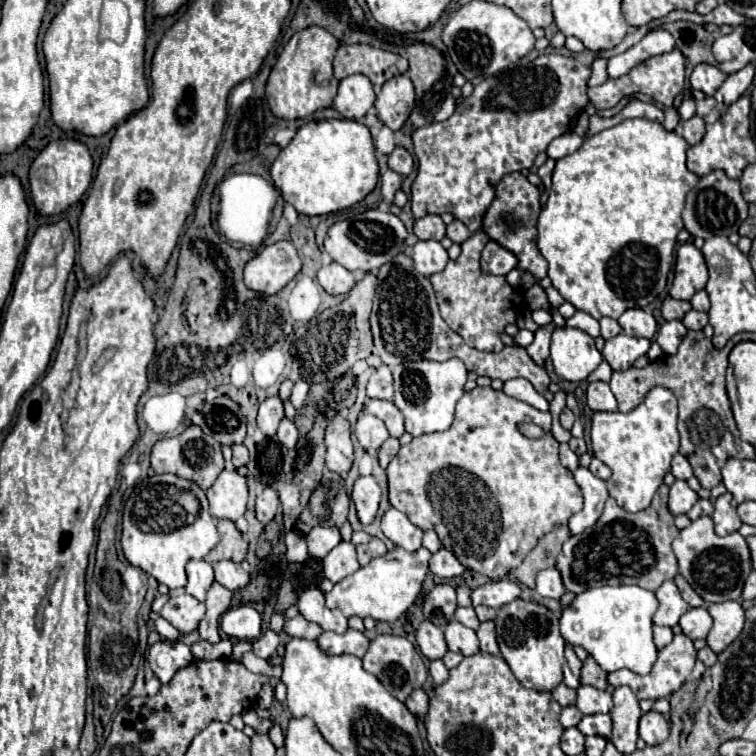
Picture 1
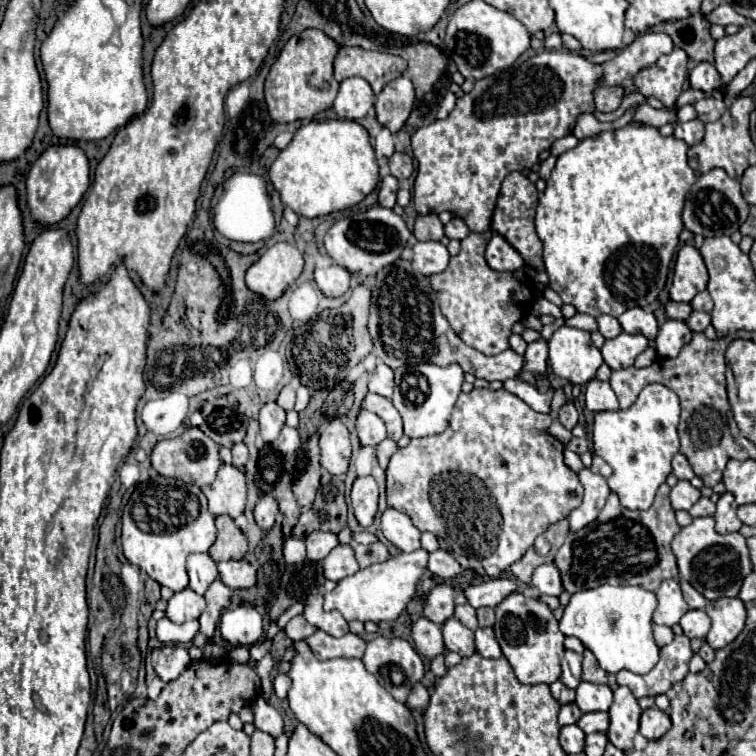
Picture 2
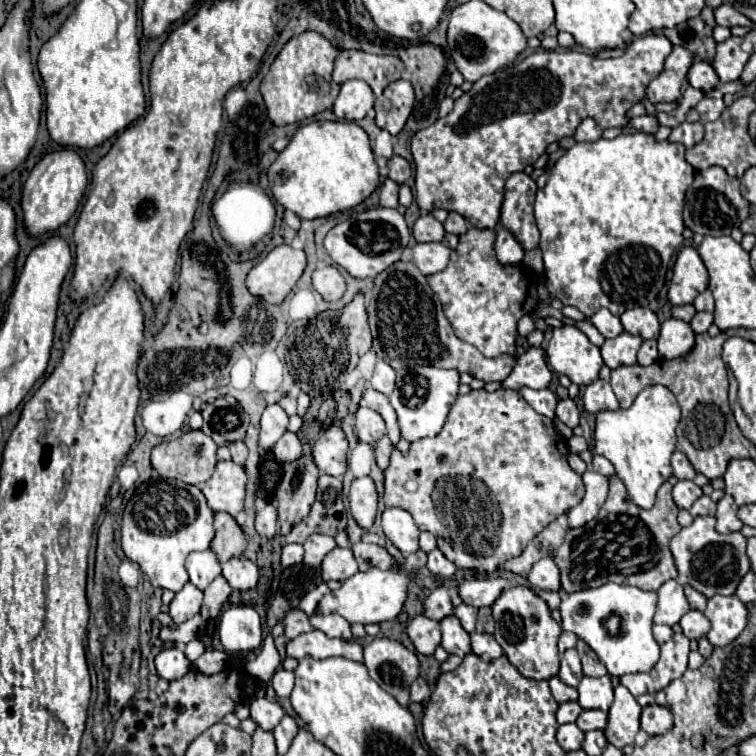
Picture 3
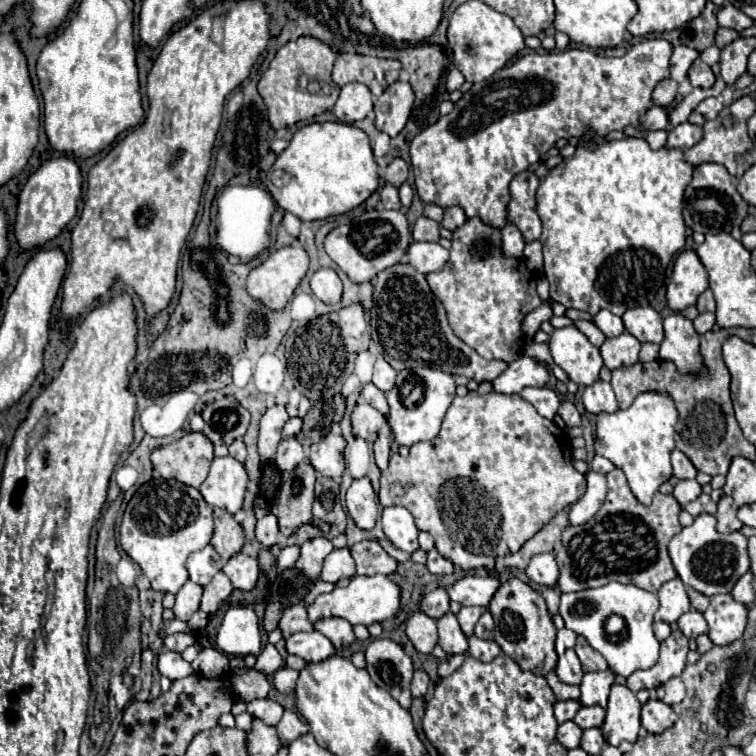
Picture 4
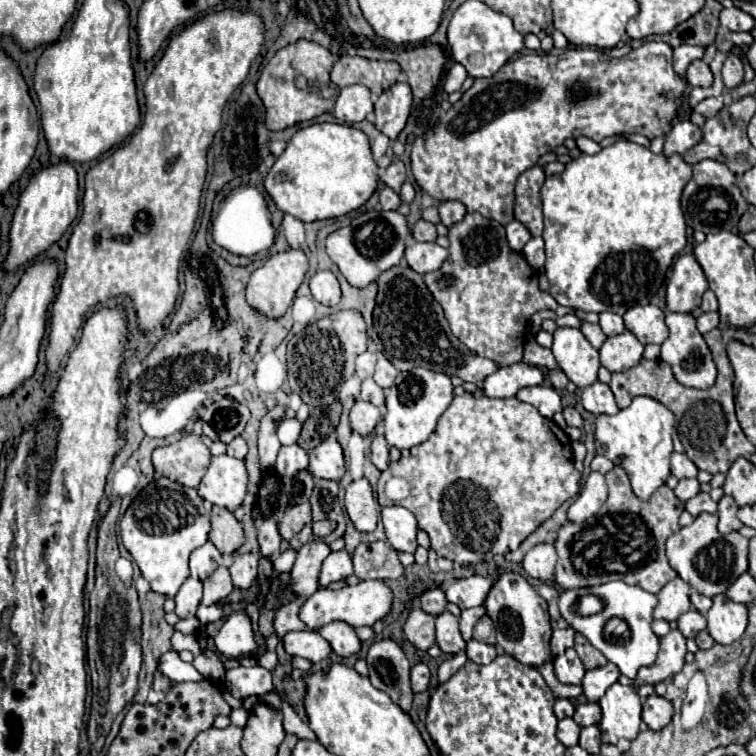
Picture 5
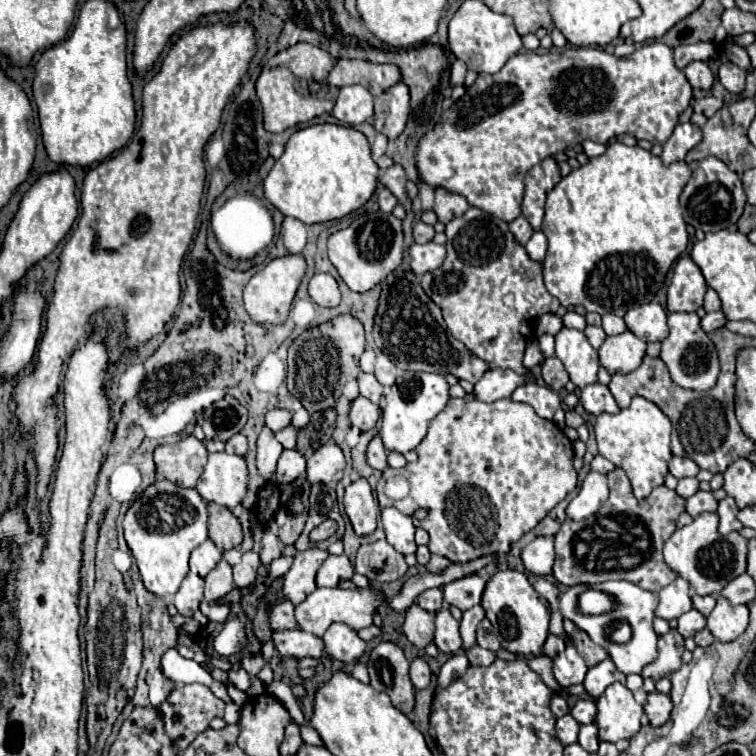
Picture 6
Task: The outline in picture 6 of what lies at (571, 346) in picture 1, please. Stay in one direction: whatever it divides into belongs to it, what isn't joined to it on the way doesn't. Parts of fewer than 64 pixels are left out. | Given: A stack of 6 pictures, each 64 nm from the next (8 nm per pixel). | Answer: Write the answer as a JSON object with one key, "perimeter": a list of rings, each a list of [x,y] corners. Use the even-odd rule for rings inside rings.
{"perimeter":[[[562,328],[556,334],[556,358],[564,364],[570,380],[580,390],[598,380],[598,352],[590,346],[584,332],[574,328]]]}

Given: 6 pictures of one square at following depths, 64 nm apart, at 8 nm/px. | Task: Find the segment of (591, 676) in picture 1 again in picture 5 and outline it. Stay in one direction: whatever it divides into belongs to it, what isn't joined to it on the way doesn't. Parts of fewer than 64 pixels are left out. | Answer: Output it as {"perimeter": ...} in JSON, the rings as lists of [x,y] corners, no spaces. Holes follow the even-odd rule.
{"perimeter":[[[576,634],[576,644],[574,644],[574,650],[578,652],[582,664],[586,670],[592,670],[592,668],[598,668],[598,666],[604,666],[606,664],[606,658],[600,650],[596,650],[584,636]]]}

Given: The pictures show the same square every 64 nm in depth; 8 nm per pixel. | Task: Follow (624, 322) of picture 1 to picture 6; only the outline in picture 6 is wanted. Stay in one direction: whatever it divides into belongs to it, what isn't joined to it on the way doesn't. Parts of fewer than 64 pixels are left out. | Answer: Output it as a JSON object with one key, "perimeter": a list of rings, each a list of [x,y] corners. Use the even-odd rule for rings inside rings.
{"perimeter":[[[642,304],[626,312],[624,322],[630,332],[640,336],[644,342],[662,342],[668,336],[668,324],[666,324],[666,310],[656,304]]]}

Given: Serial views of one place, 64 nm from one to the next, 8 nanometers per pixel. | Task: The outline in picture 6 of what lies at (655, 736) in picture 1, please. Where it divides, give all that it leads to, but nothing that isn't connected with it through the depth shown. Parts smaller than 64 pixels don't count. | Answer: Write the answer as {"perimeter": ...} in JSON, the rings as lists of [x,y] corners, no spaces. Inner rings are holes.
{"perimeter":[[[652,692],[648,694],[648,700],[644,704],[644,714],[648,716],[650,726],[662,726],[672,712],[672,700],[666,694],[660,692]]]}

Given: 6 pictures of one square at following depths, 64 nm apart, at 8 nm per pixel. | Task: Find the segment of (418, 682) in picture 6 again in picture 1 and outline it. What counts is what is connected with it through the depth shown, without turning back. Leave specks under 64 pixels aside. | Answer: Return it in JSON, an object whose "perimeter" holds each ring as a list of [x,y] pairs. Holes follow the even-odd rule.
{"perimeter":[[[414,690],[414,692],[408,696],[406,706],[408,706],[408,710],[410,710],[414,716],[424,718],[426,712],[428,712],[428,696],[426,696],[426,692],[424,692],[424,690]]]}

